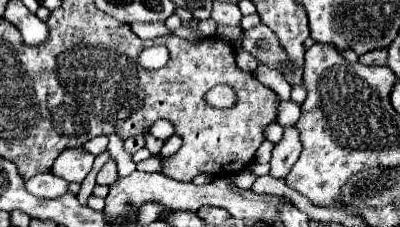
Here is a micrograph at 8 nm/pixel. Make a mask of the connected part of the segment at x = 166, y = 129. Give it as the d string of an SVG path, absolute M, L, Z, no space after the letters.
M157 120L157 122L149 128L149 132L151 132L155 138L159 138L159 140L167 140L175 130L173 130L173 126L171 126L167 120Z

